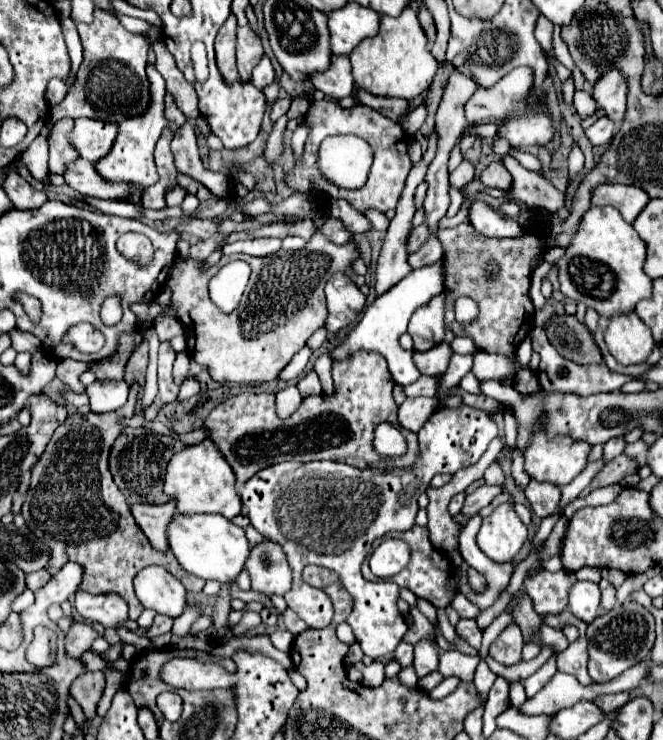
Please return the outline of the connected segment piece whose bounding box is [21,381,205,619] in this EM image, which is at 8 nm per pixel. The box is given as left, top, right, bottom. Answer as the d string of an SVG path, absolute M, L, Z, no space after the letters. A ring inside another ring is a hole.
M135 381L131 385L129 403L123 409L103 415L69 415L67 421L53 433L45 453L33 467L31 485L21 511L27 527L51 547L51 561L47 565L51 575L55 575L59 565L67 561L83 565L85 577L81 589L89 593L119 593L129 603L129 615L133 619L137 619L143 611L143 605L135 599L133 579L147 565L165 567L191 593L199 593L205 585L203 579L183 571L173 553L161 553L151 547L143 531L139 531L125 495L111 479L111 443L115 443L125 429L119 419L133 417L137 395L139 383Z

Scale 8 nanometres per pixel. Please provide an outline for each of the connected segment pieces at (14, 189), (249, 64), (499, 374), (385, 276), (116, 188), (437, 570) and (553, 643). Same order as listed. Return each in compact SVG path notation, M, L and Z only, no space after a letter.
M7 167L7 179L3 183L3 189L9 195L9 199L13 201L15 209L21 209L21 211L35 211L45 201L49 201L45 191L33 189L25 179L19 179L19 175L15 173L13 167Z
M239 27L237 29L237 69L243 83L251 79L251 71L261 57L263 57L261 39L255 35L251 27Z
M483 351L473 353L473 369L477 379L503 379L507 373L519 373L517 357L503 357L503 355L489 355Z
M435 133L431 135L429 147L427 147L427 151L423 153L421 161L417 161L417 163L411 167L411 171L409 171L409 175L407 175L407 183L405 183L403 195L399 197L399 205L397 205L397 209L395 209L397 213L395 213L395 217L393 217L391 223L389 223L387 237L385 237L385 241L383 241L383 247L381 247L379 259L377 259L377 283L375 283L377 295L383 295L383 291L387 291L387 289L393 287L395 283L399 283L399 279L403 279L403 277L407 277L407 275L411 273L411 267L409 267L409 263L407 263L407 257L409 257L409 253L407 253L407 235L409 235L411 229L413 229L413 223L411 223L411 221L413 221L413 215L415 215L413 195L415 195L417 185L425 179L427 163L431 163L433 157L435 157Z
M77 159L67 165L65 169L65 181L69 187L77 189L79 193L87 197L99 197L99 199L123 199L135 193L135 185L131 183L113 183L103 179L93 163L87 163L85 159Z
M413 527L413 529L409 529L409 531L403 532L390 532L374 541L374 545L379 545L381 541L384 541L389 538L400 538L409 545L409 549L411 549L411 561L409 561L409 565L401 571L401 573L397 573L397 575L393 575L389 581L393 581L393 583L397 583L399 587L407 587L407 589L411 589L417 597L421 597L421 599L427 599L429 603L433 603L435 607L447 607L447 603L453 599L453 595L447 591L447 573L451 571L451 563L449 563L449 559L445 557L445 555L441 555L439 551L435 551L435 547L431 545L431 541L429 541L429 537L427 537L427 527Z
M541 623L541 627L539 627L537 641L541 641L541 645L545 645L545 647L553 647L555 653L559 653L559 651L563 651L563 647L567 647L567 639L565 639L563 631L553 629L553 627L545 625L545 623Z

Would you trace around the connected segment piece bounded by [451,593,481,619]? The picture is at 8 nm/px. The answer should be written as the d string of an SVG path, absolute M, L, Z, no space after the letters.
M457 593L455 599L451 601L451 605L457 609L459 617L467 617L467 619L475 619L481 611L479 607L475 607L475 603L471 603L463 593Z

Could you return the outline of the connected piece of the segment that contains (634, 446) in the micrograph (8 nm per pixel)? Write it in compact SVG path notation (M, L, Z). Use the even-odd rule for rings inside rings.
M637 441L637 443L631 443L625 447L625 455L629 457L635 457L639 461L639 465L645 465L647 463L647 445L643 441Z

